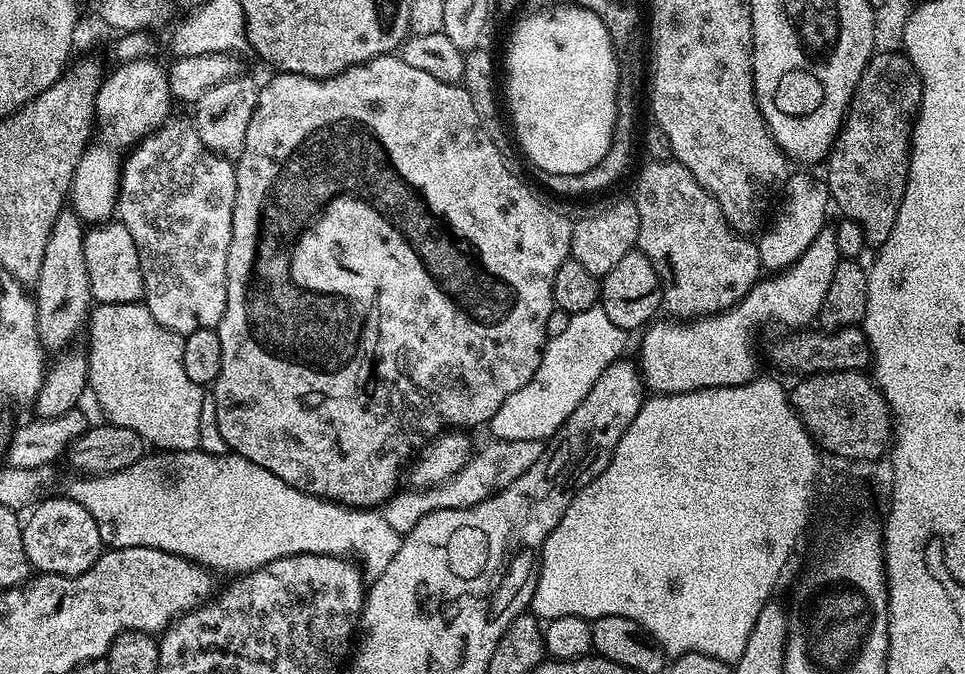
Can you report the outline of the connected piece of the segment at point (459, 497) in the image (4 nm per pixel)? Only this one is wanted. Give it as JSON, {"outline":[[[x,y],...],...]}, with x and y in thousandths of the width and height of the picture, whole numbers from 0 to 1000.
{"outline":[[[555,651],[508,653],[502,665],[496,665],[486,678],[484,687],[472,702],[473,712],[466,709],[450,724],[439,728],[438,742],[456,730],[456,748],[431,748],[431,727],[413,728],[397,749],[400,774],[416,795],[423,792],[445,760],[456,755],[481,755],[505,742],[523,726],[535,709],[539,709],[564,672],[565,654]]]}

